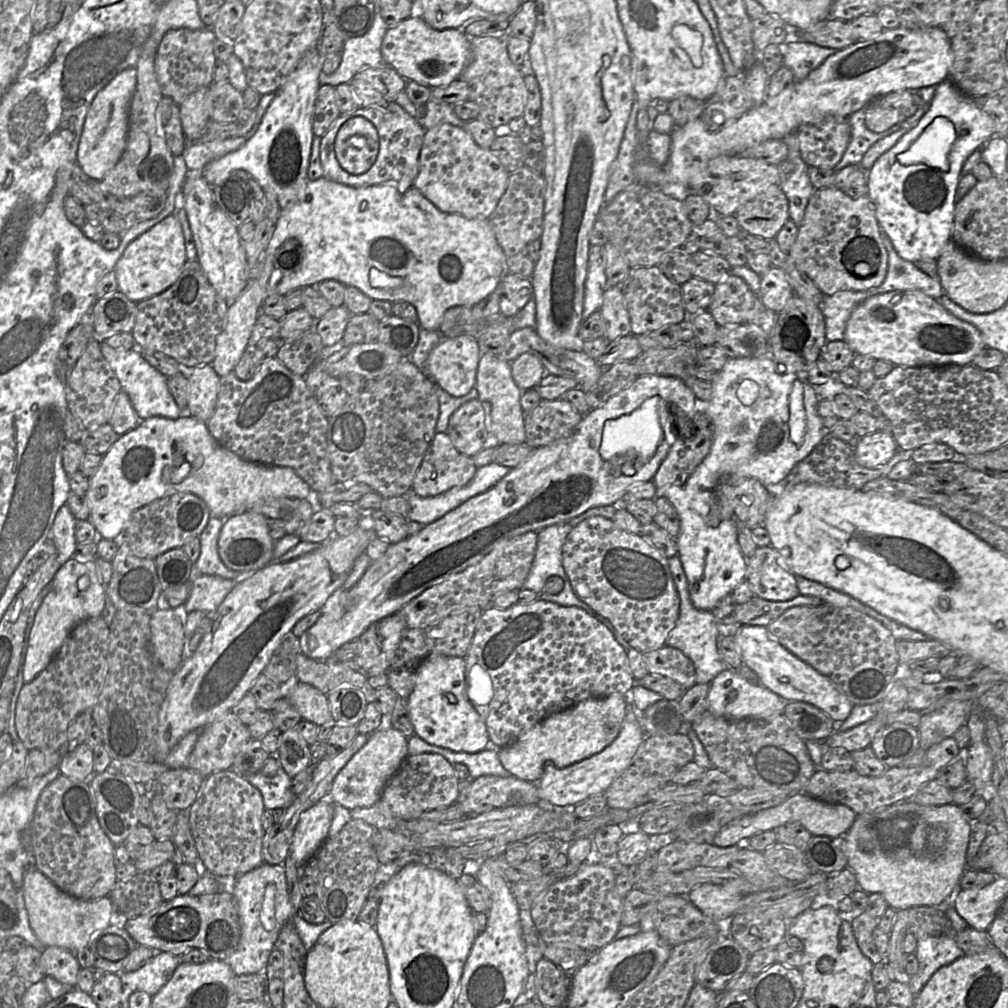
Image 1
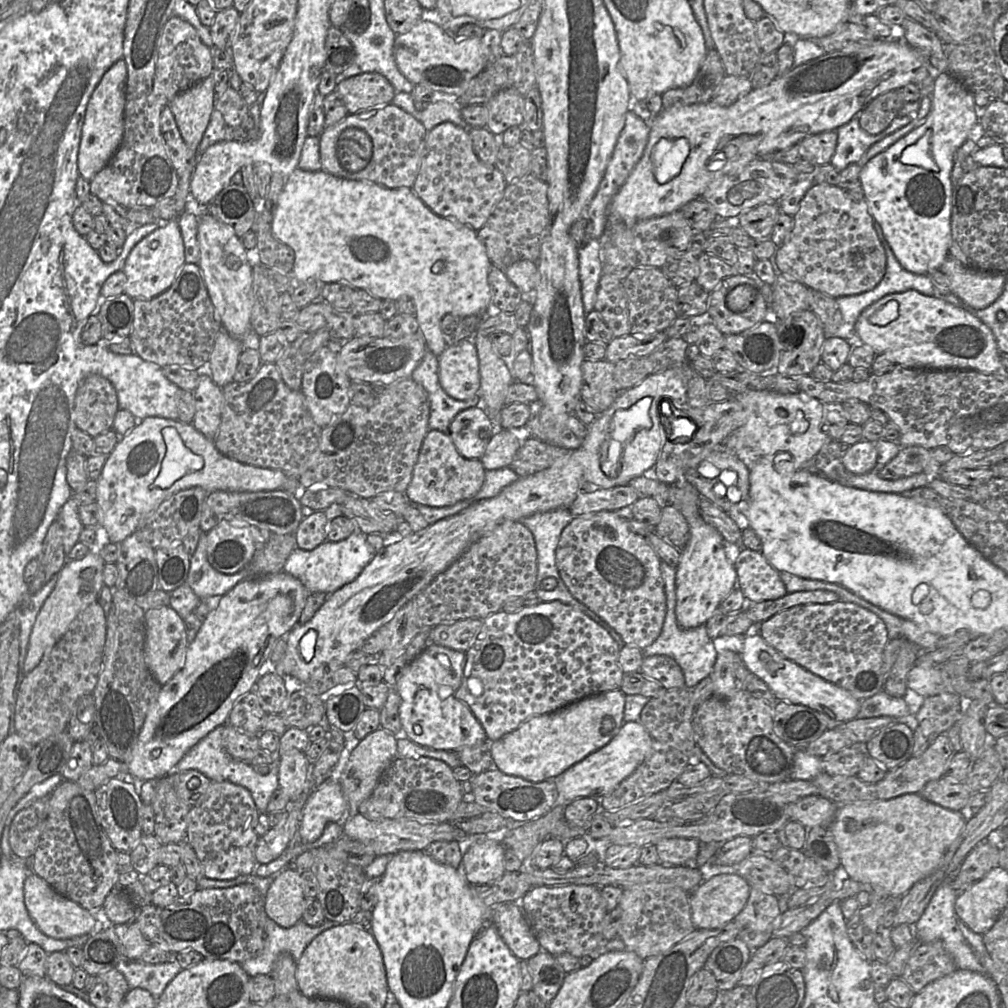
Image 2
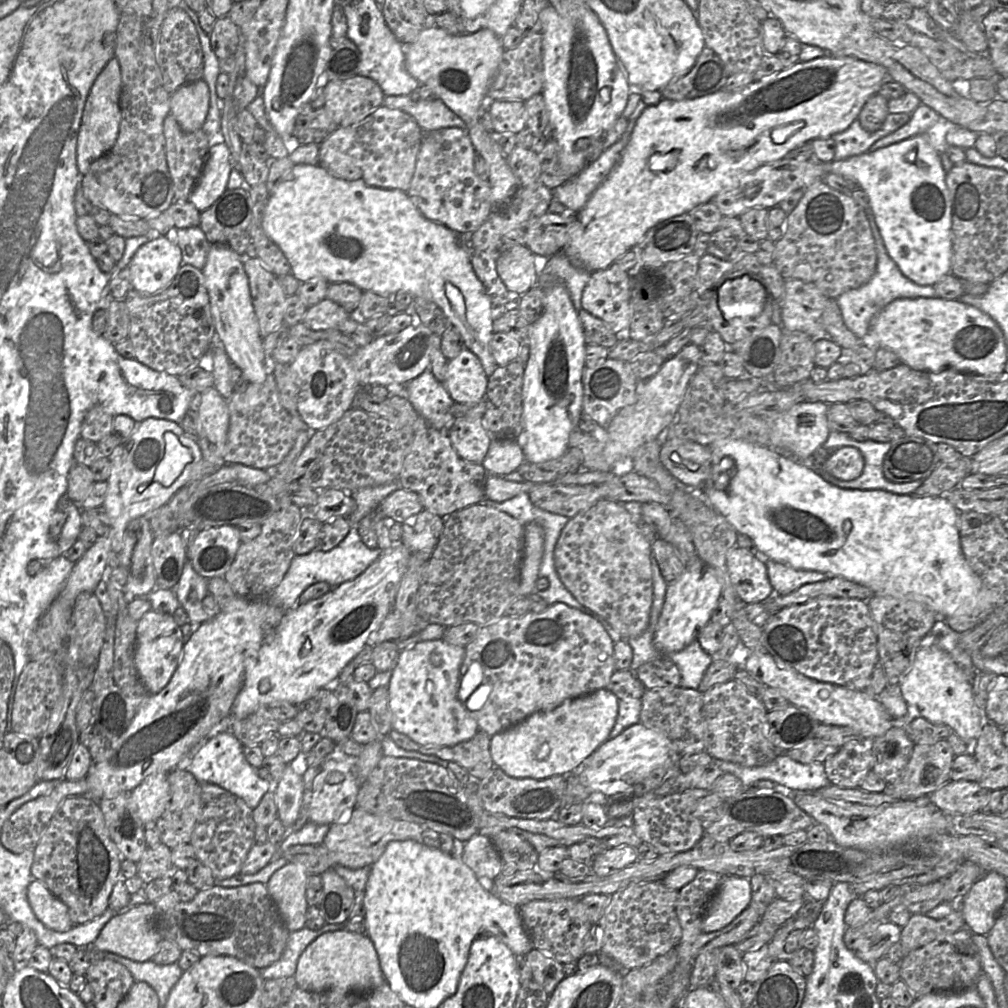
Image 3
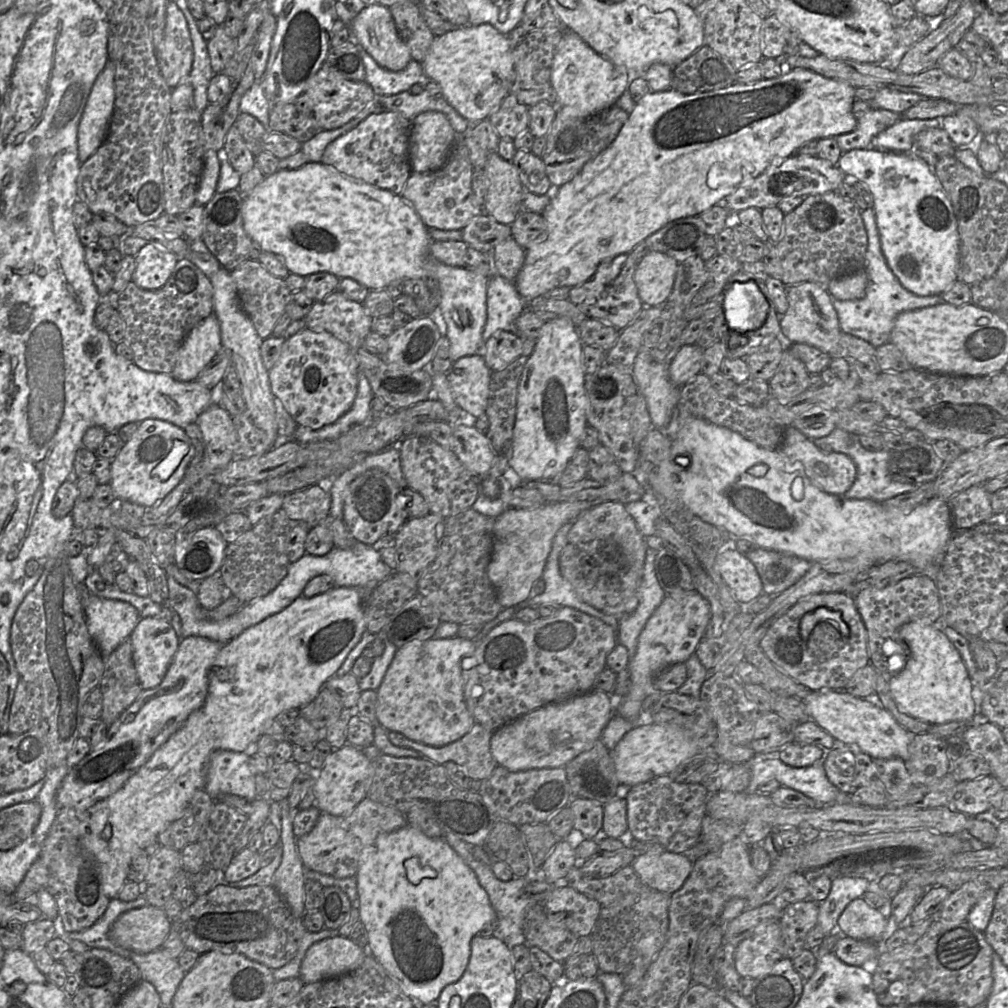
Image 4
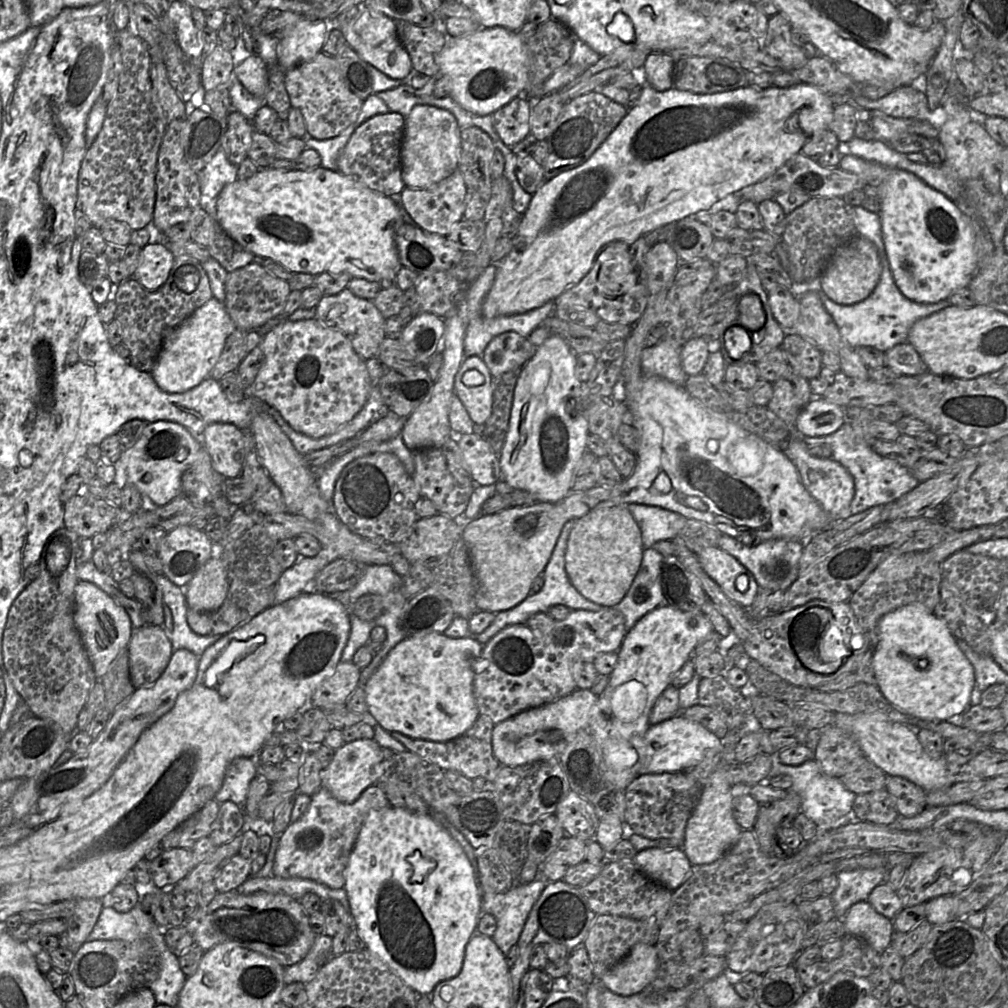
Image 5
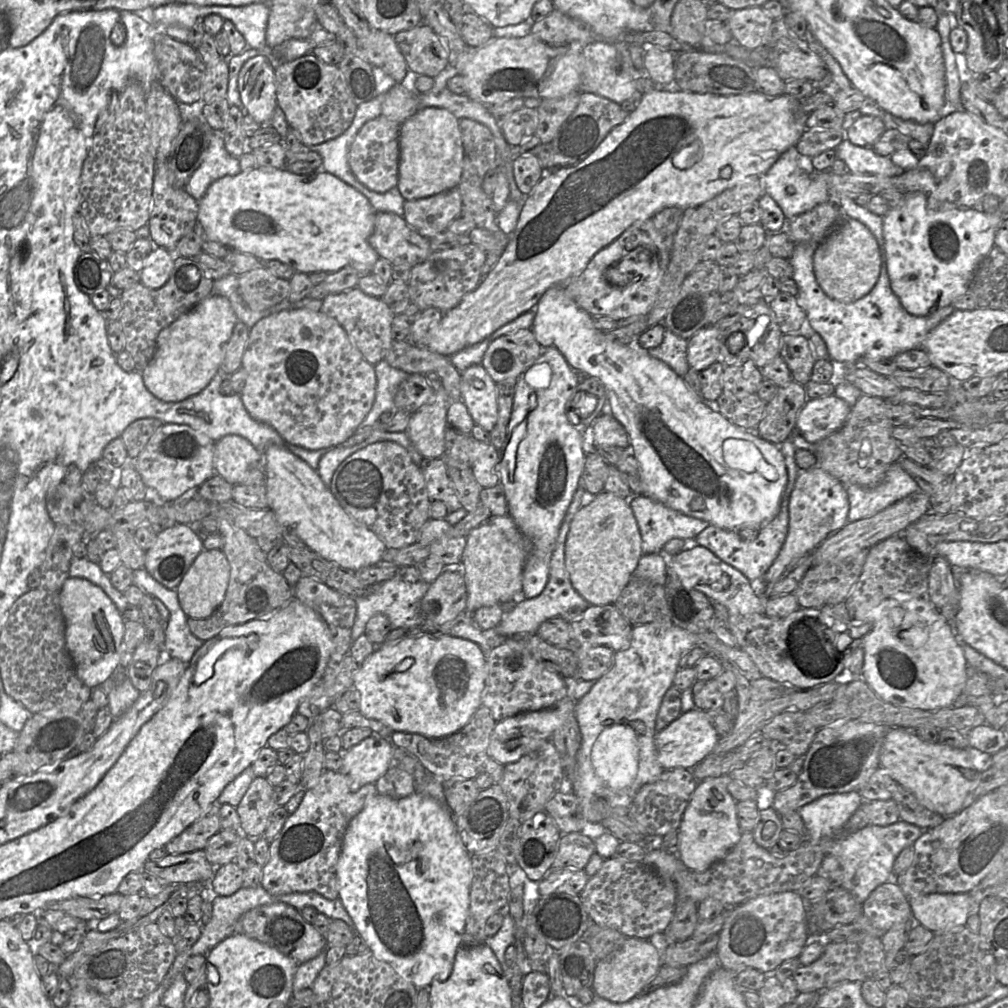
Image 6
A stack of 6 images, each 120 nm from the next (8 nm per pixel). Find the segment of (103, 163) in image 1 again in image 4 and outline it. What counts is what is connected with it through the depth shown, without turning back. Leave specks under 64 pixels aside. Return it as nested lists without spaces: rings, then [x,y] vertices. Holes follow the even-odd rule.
[[[107,61],[96,78],[78,125],[78,159],[82,164],[108,135],[115,103],[115,65]]]

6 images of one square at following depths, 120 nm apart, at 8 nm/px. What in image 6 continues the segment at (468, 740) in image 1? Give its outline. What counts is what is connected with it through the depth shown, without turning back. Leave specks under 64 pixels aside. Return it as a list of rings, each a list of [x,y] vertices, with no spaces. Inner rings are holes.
[[[439,632],[408,634],[395,644],[375,649],[359,665],[353,687],[360,696],[358,711],[367,718],[382,722],[392,732],[421,734],[442,738],[462,729],[482,706],[487,678],[486,655],[469,640]]]

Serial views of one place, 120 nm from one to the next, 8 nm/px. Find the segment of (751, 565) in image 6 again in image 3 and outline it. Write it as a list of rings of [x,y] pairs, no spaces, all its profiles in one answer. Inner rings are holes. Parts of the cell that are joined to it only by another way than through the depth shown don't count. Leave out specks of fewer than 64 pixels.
[[[766,559],[765,564],[774,595],[786,595],[805,584],[819,582],[831,577],[831,575],[818,571],[794,569],[771,559]]]

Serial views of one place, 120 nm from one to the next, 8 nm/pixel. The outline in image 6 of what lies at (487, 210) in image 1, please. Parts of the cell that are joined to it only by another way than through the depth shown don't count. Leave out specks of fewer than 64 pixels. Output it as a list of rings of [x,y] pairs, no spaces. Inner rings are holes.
[[[458,186],[439,194],[406,200],[404,218],[416,231],[428,239],[447,230],[462,209]]]

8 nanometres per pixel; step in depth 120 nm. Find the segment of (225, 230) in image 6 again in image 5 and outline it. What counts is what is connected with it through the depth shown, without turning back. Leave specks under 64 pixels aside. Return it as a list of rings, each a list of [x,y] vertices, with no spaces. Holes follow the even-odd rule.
[[[321,166],[306,170],[259,168],[259,171],[250,178],[245,180],[237,179],[224,186],[216,198],[215,220],[231,238],[242,245],[247,251],[254,254],[254,256],[271,258],[294,273],[309,273],[315,276],[321,273],[347,273],[351,278],[363,278],[379,282],[387,273],[396,272],[397,274],[398,270],[403,267],[398,257],[394,238],[396,229],[404,224],[404,221],[402,221],[400,211],[394,199],[368,188],[337,170],[330,170]]]

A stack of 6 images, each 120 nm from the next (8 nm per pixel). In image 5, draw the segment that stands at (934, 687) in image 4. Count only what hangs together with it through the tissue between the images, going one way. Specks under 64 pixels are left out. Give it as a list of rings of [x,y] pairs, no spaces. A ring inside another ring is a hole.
[[[922,604],[903,606],[881,618],[873,669],[884,697],[913,718],[954,721],[970,706],[974,668],[946,624]]]

